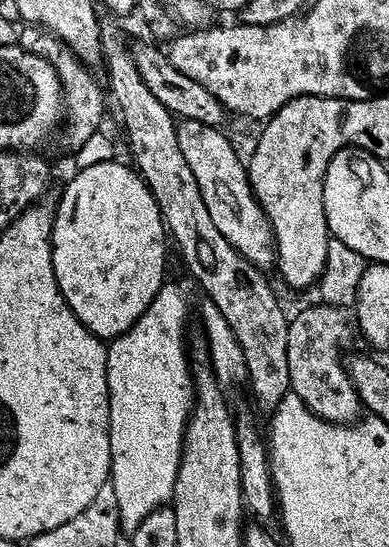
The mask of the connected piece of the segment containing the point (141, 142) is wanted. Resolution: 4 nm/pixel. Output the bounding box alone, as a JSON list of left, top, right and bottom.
[99,21,291,408]

